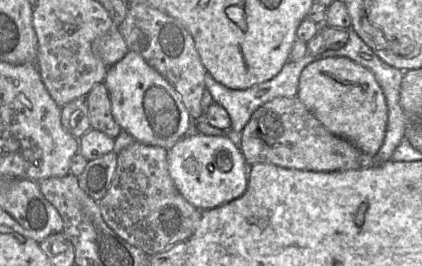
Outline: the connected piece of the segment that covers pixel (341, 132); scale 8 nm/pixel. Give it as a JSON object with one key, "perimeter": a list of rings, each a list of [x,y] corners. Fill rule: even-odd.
{"perimeter":[[[346,57],[314,61],[301,72],[297,98],[330,133],[349,141],[370,156],[377,154],[386,133],[388,109],[384,94],[370,70]]]}

